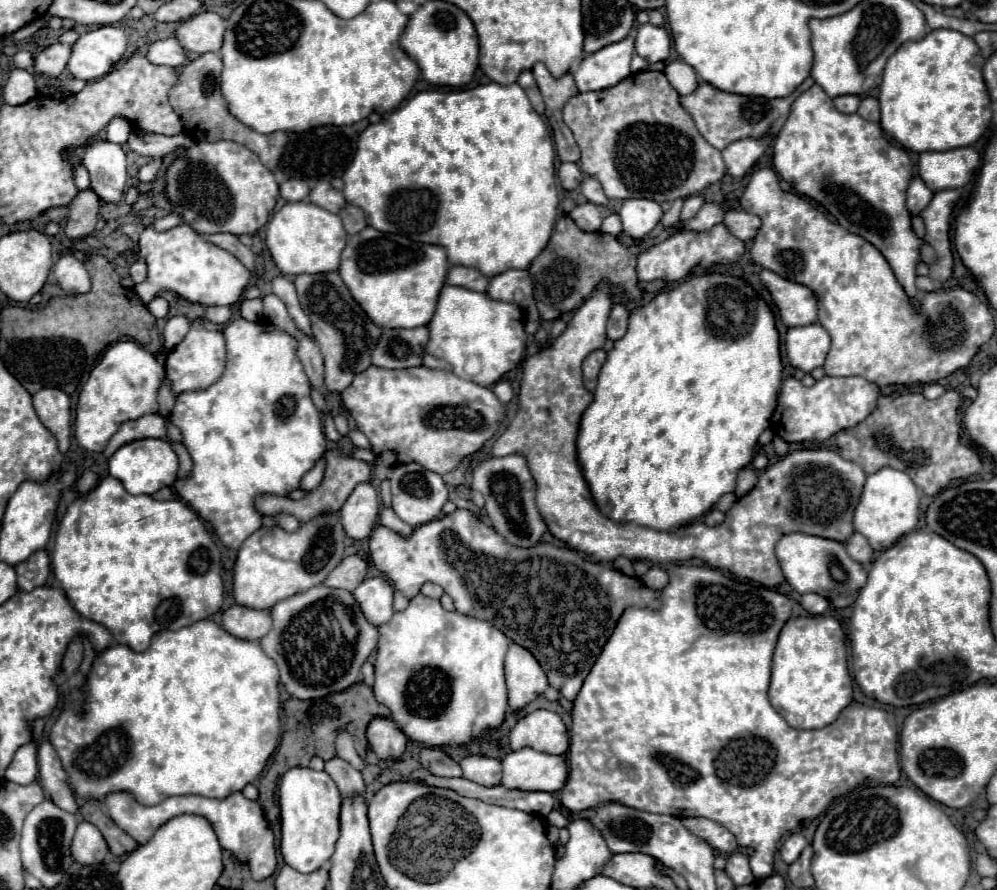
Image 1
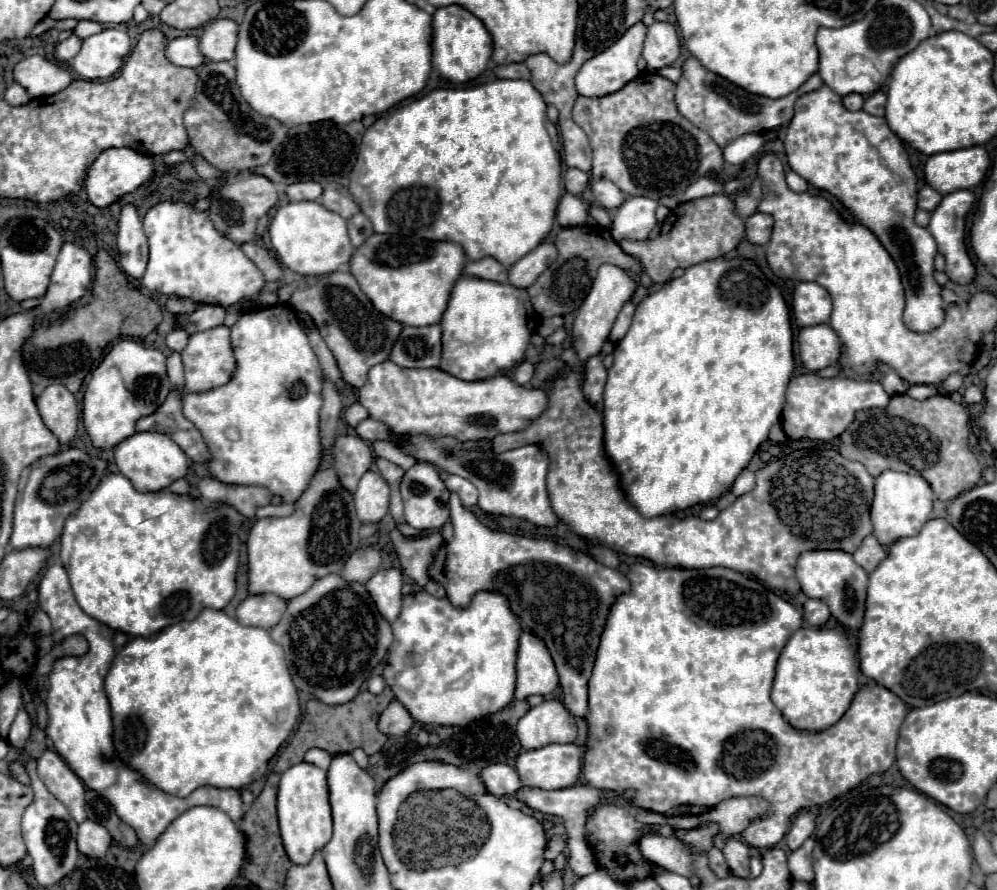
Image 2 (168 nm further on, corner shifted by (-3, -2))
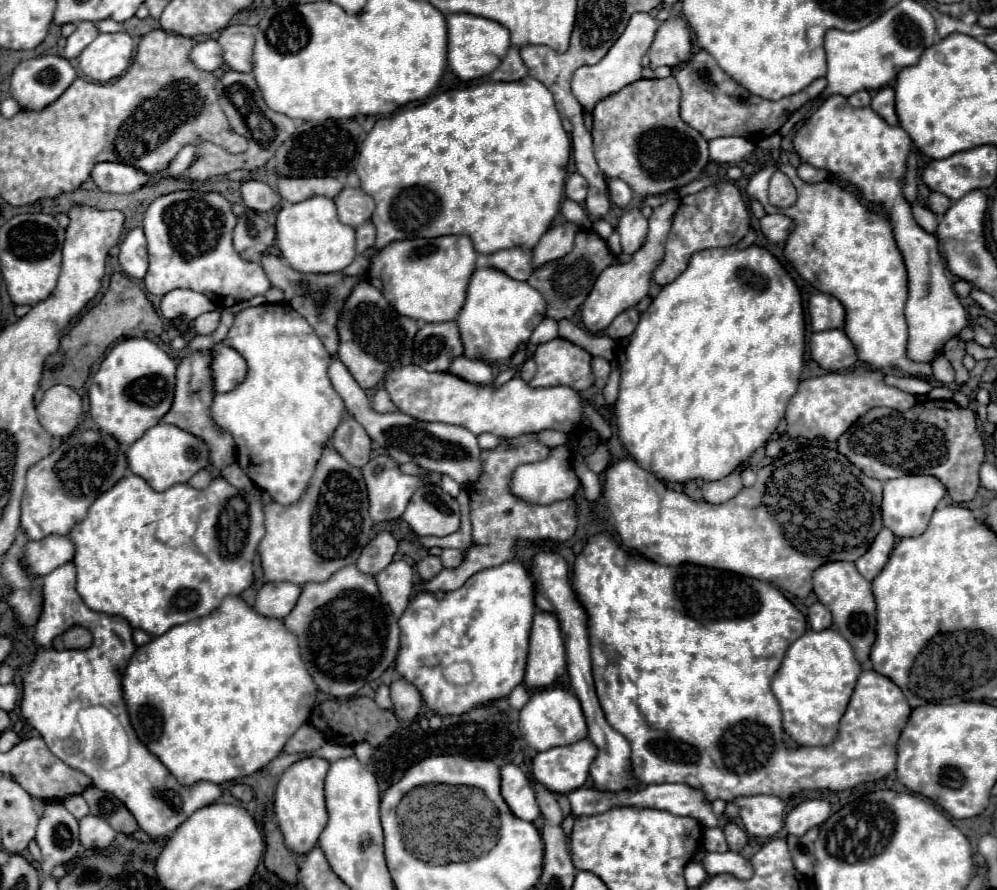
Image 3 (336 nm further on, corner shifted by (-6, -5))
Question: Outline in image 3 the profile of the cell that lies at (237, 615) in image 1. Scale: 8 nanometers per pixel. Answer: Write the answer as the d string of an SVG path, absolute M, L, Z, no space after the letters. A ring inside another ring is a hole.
M279 581L279 583L265 583L255 599L255 609L261 615L267 617L277 617L283 619L291 609L295 607L297 599L301 595L299 585L291 585L289 581Z

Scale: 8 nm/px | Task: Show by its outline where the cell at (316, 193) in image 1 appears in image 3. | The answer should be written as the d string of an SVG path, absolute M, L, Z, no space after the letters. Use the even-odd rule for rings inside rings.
M345 187L335 197L335 205L337 205L339 221L343 221L345 225L349 225L353 229L367 223L375 209L375 201L361 189L353 189L353 187Z

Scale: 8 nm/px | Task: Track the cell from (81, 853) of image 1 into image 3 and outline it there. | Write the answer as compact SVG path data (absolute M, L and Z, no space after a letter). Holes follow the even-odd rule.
M87 815L79 819L79 839L87 849L107 849L115 839L115 829L101 817Z

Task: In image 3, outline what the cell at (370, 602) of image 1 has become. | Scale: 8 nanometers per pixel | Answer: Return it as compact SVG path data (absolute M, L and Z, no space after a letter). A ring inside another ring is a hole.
M403 559L393 561L391 565L387 565L387 569L383 569L377 575L377 585L379 585L383 601L395 613L395 617L401 617L411 599L411 593L413 593L411 565Z

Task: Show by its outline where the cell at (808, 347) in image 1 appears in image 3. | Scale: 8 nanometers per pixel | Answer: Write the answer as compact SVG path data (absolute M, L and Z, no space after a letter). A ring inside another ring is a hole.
M841 329L813 333L809 347L813 361L817 361L819 367L827 371L849 369L857 361L855 347L851 345L851 339L845 335L845 331Z

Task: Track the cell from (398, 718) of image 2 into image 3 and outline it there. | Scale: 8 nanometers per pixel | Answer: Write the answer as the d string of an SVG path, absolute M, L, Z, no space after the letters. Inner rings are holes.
M397 679L389 687L391 687L391 701L395 705L397 719L415 719L421 707L421 695L415 689L415 685L411 685L405 679Z

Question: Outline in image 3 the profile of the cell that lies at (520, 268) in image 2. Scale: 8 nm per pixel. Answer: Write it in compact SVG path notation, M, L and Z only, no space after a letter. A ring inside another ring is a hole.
M563 223L563 225L551 227L533 247L533 265L539 267L547 261L565 257L573 249L573 239L575 239L575 233L579 233L579 231L583 231L583 227L575 225L575 223Z

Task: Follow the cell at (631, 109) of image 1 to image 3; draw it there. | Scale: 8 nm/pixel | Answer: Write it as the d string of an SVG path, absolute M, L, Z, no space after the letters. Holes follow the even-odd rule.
M675 77L639 79L597 103L597 107L593 109L593 145L599 169L607 177L623 179L641 197L677 191L693 179L699 179L703 167L709 163L709 149L701 133L691 129L685 121L681 121L679 95L681 89Z

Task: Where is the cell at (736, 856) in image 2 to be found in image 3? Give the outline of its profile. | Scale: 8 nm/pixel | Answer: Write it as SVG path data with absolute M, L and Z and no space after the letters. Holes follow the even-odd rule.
M727 821L723 831L725 831L725 837L727 837L731 851L741 851L747 845L747 833L737 821Z

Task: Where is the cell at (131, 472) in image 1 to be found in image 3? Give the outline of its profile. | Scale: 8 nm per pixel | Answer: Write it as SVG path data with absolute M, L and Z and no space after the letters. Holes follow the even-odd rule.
M157 423L141 439L137 439L127 449L127 459L129 469L135 475L143 477L155 491L165 491L177 483L187 483L199 469L211 463L211 455L205 441L199 441L199 437L167 423Z

